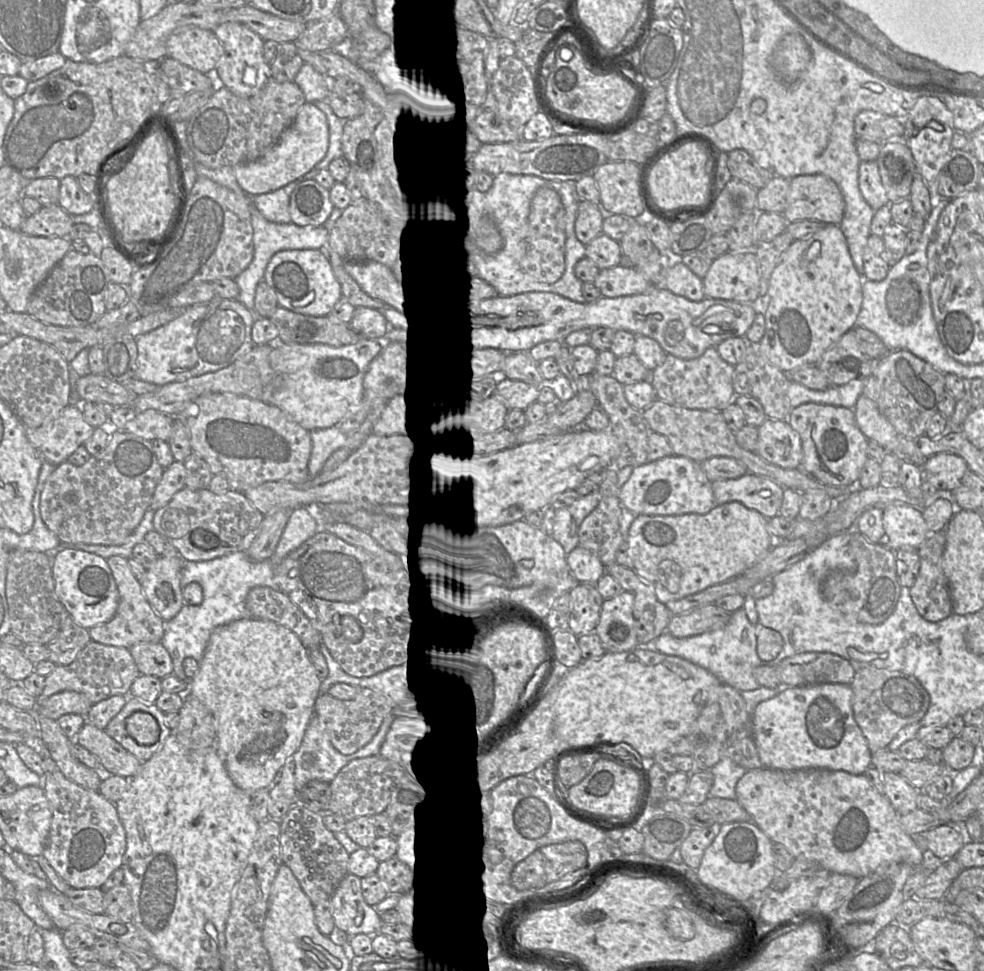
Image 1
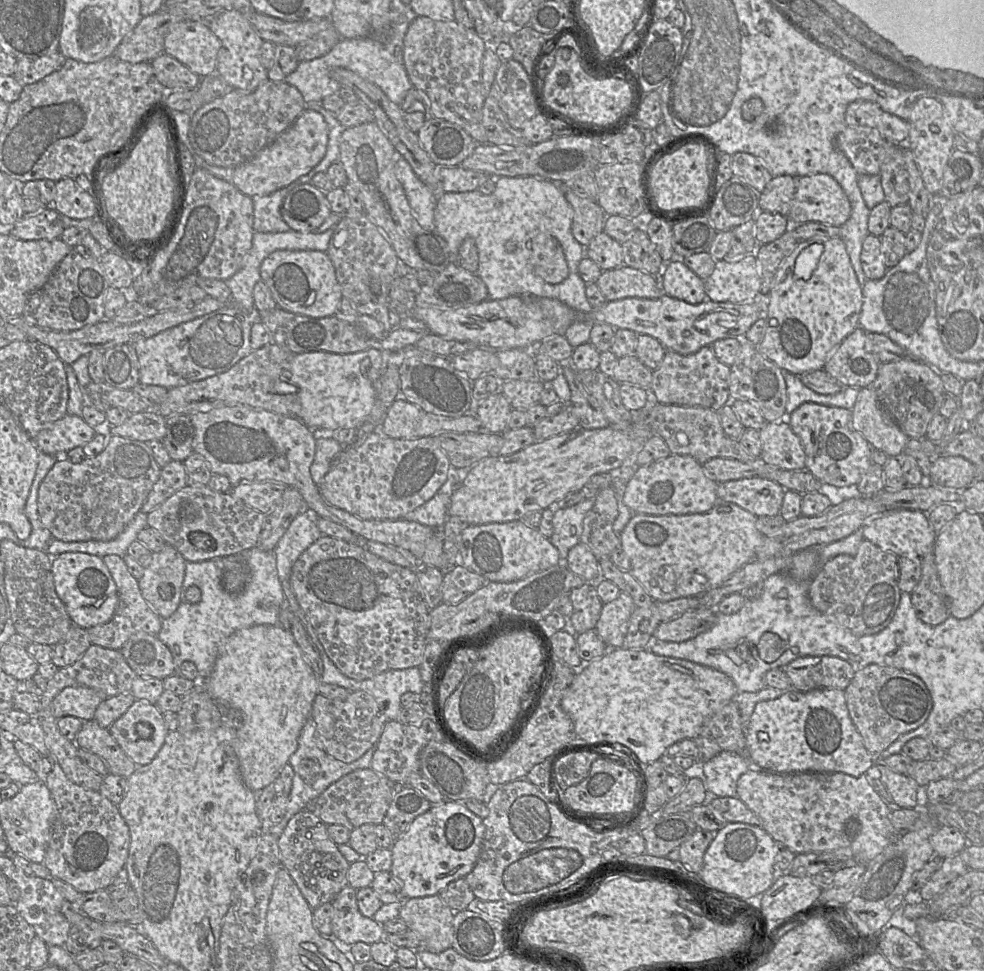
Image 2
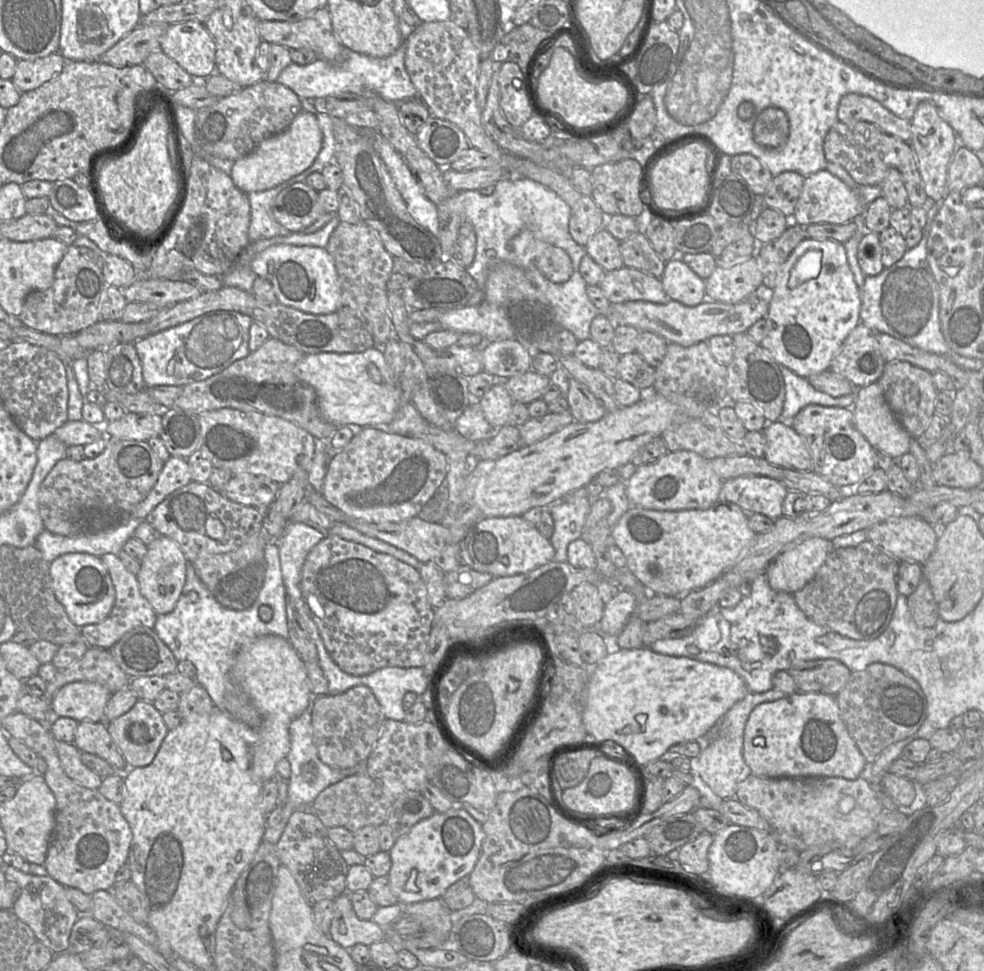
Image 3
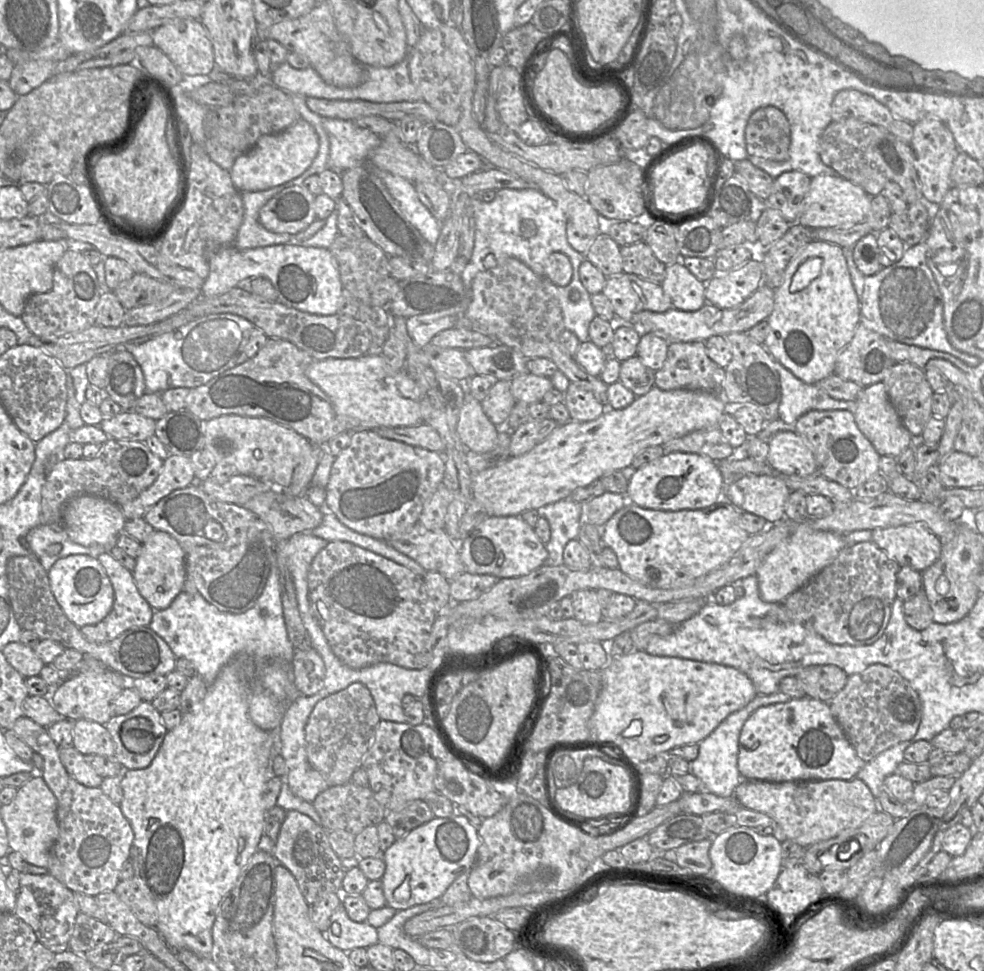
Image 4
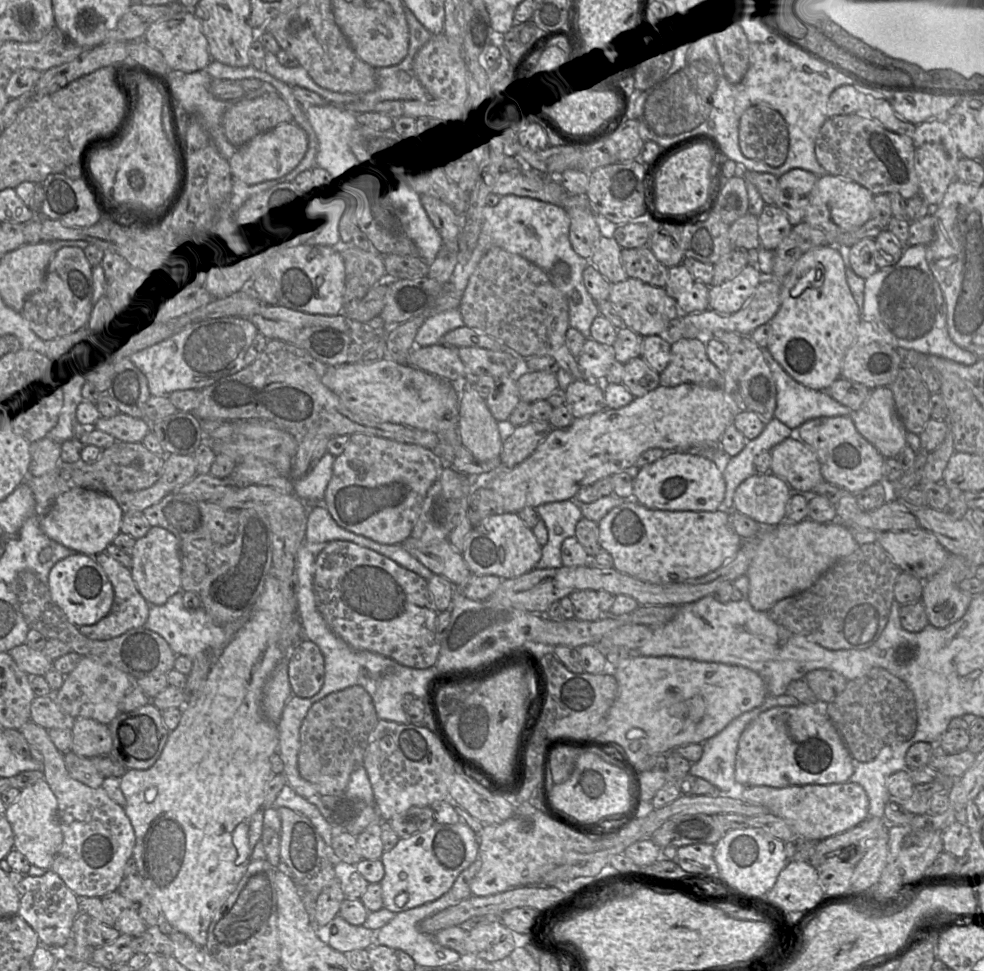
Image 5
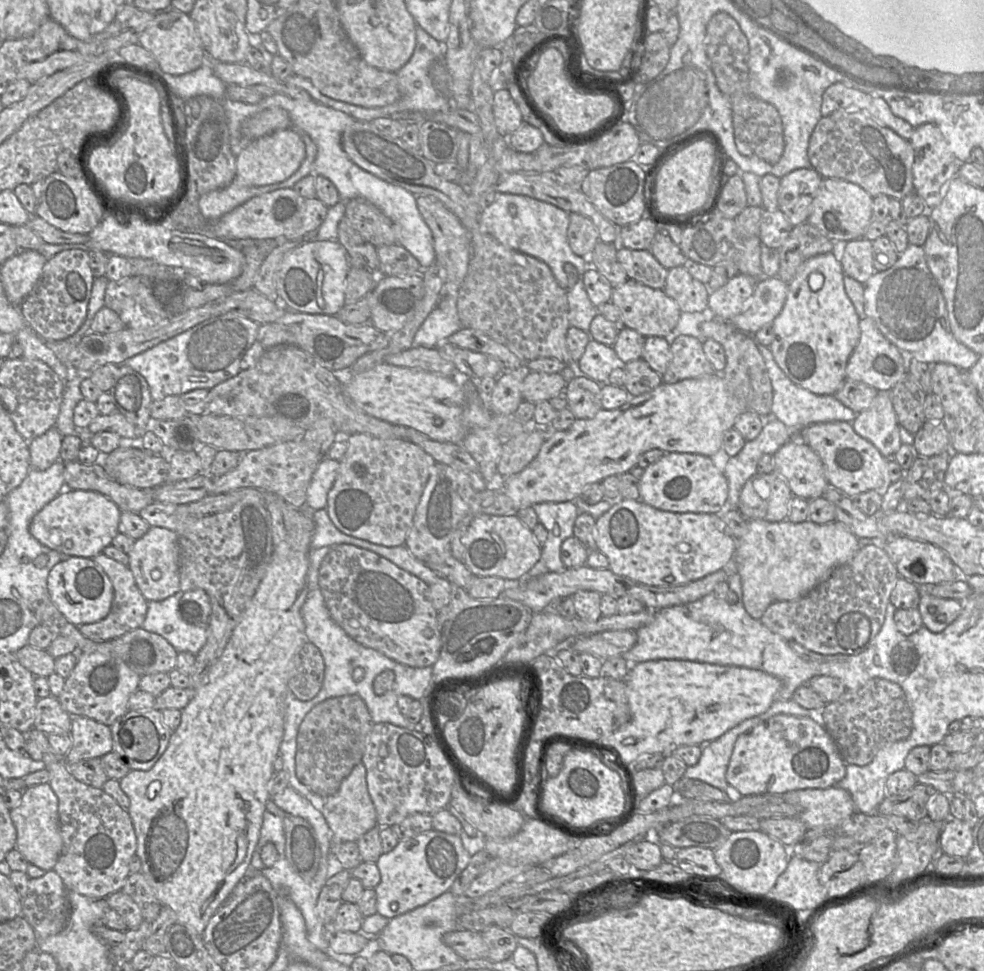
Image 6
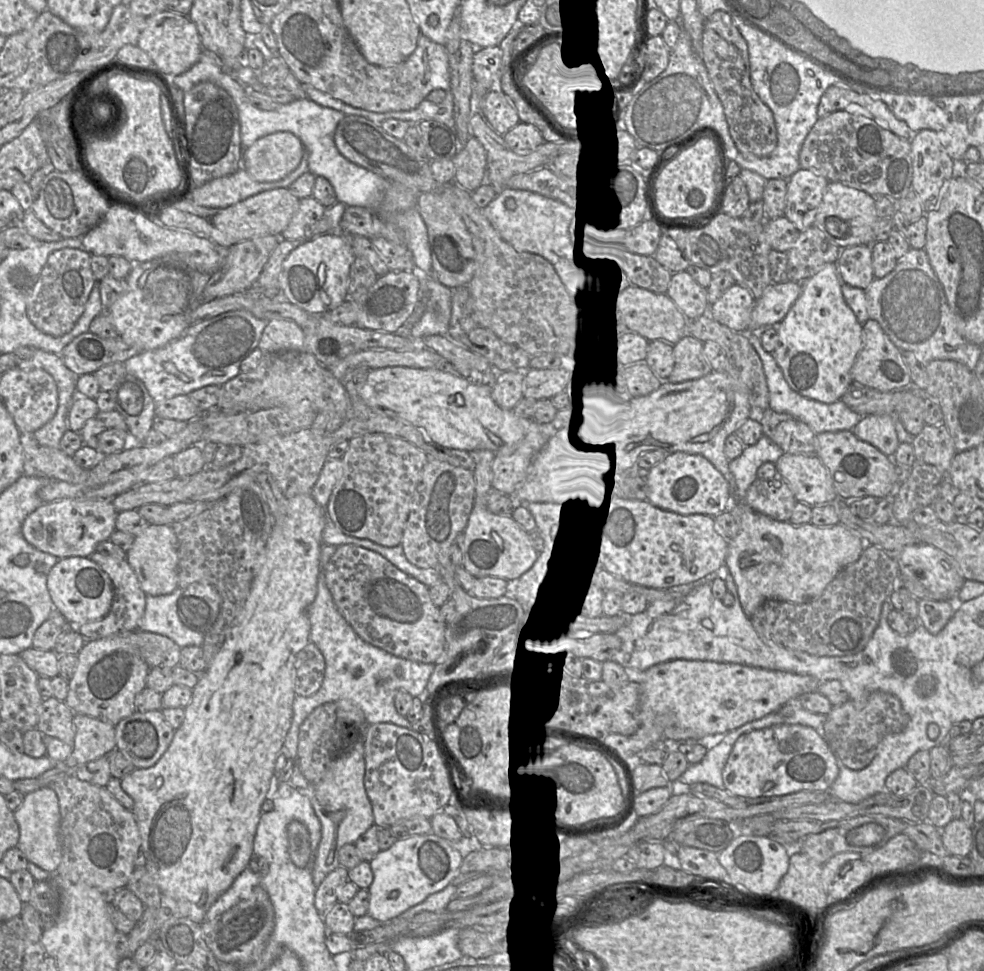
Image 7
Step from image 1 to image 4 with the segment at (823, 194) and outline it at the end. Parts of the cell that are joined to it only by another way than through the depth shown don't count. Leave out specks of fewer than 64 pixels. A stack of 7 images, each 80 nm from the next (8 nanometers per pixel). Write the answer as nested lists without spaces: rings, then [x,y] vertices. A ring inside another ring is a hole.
[[[818,175],[811,178],[797,223],[811,230],[852,226],[866,220],[870,207],[871,197],[860,186],[841,176]]]

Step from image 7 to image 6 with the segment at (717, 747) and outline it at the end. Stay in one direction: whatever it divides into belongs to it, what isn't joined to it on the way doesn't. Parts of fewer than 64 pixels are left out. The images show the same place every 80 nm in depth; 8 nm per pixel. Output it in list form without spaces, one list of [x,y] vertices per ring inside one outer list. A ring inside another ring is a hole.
[[[759,716],[744,720],[731,728],[718,739],[711,741],[702,748],[698,763],[687,767],[684,777],[705,782],[722,791],[726,791],[727,767],[737,738],[752,729],[752,724],[759,721]]]

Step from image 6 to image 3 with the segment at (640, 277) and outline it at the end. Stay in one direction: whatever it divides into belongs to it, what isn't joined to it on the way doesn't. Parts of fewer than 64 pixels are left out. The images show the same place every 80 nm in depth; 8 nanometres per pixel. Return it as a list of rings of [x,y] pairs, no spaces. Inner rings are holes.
[[[639,231],[620,242],[623,265],[661,278],[666,262],[656,253],[649,240]]]

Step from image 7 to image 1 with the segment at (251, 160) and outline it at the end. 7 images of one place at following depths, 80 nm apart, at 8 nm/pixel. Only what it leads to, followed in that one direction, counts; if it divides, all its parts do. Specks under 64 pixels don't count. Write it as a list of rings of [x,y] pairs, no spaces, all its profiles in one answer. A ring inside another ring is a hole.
[[[306,102],[278,141],[259,159],[235,167],[234,173],[243,191],[255,197],[274,192],[313,170],[328,151],[329,125],[326,115],[314,103]]]

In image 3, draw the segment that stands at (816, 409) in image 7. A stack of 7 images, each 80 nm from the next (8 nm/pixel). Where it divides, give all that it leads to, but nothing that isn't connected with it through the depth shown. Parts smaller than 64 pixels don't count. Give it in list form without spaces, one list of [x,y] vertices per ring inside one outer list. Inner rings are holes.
[[[779,365],[785,386],[785,400],[782,408],[781,419],[791,421],[804,407],[808,405],[821,405],[827,407],[841,407],[851,409],[855,404],[854,393],[832,397],[816,390],[806,378],[800,377],[788,368]]]

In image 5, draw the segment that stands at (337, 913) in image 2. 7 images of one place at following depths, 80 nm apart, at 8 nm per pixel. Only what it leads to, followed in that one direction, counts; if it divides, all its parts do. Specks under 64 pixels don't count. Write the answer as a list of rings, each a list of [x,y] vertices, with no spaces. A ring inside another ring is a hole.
[[[336,915],[327,927],[336,926],[337,934],[332,935],[329,929],[329,946],[336,951],[348,953],[354,950],[368,949],[372,945],[378,945],[377,932],[366,928],[364,925],[349,924],[340,915]]]

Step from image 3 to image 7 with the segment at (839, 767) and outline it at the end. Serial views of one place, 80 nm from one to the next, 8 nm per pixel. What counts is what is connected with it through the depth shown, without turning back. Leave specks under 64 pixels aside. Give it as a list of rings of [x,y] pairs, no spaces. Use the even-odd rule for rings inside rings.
[[[800,724],[774,725],[741,735],[722,771],[724,789],[749,799],[801,791],[827,792],[838,775],[837,759],[825,739],[815,729]]]

